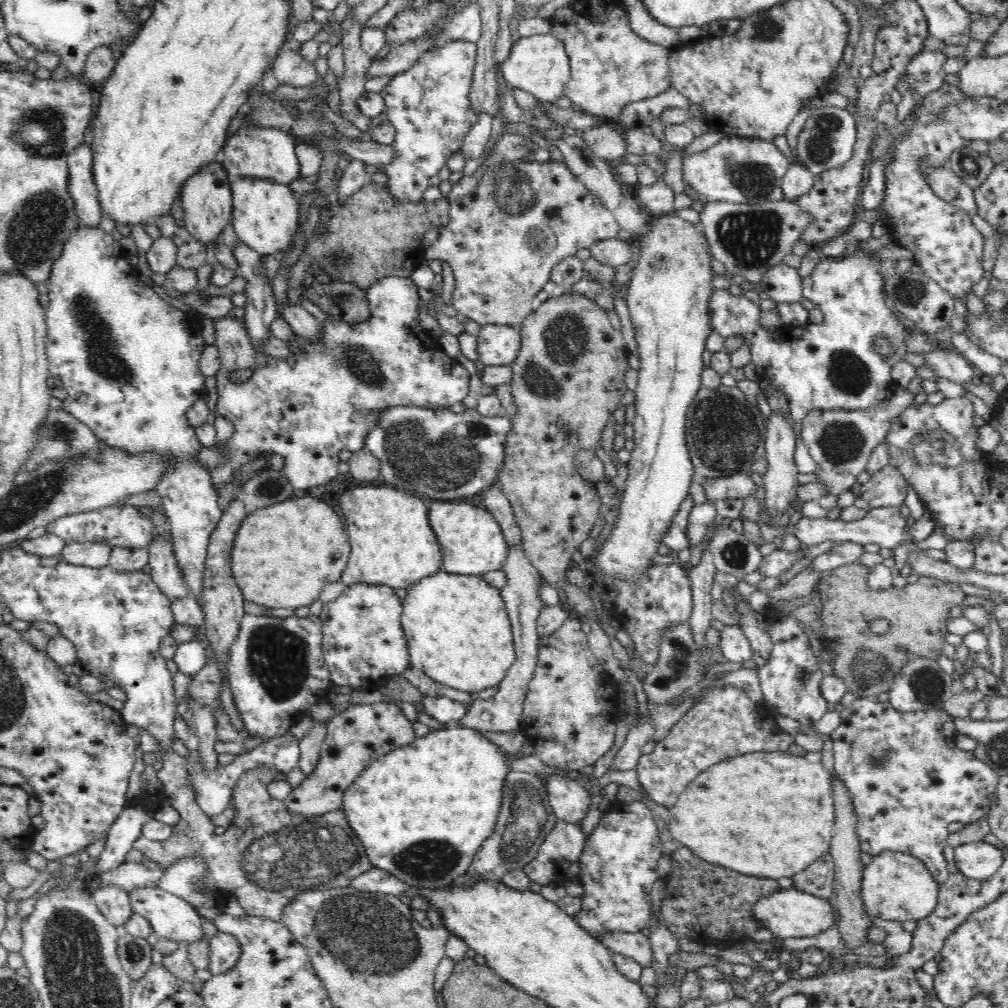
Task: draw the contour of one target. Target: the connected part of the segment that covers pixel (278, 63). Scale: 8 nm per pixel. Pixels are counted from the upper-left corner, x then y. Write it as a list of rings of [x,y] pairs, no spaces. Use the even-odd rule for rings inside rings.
[[[281,50],[274,59],[272,71],[280,85],[306,87],[318,78],[313,63],[306,61],[299,51],[294,50]]]

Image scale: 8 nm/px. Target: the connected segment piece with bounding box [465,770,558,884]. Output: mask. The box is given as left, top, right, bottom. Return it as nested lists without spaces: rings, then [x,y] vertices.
[[[511,770],[506,775],[505,785],[502,787],[500,804],[500,811],[494,826],[494,836],[482,842],[480,850],[465,873],[466,880],[477,879],[476,884],[480,882],[502,884],[504,876],[510,870],[526,868],[526,864],[536,859],[546,836],[556,828],[558,819],[548,801],[546,785],[536,773]]]

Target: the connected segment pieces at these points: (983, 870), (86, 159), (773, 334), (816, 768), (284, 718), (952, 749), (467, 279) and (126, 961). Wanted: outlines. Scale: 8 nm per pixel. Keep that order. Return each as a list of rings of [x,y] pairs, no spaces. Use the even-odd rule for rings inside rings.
[[[984,841],[962,844],[955,849],[955,854],[958,871],[978,881],[996,876],[1005,858],[999,845],[988,844]]]
[[[84,141],[68,155],[69,193],[74,199],[79,226],[96,228],[100,224],[100,201],[96,183],[92,177],[93,154]]]
[[[860,246],[854,247],[855,251],[842,256],[840,260],[832,257],[822,257],[816,264],[811,274],[803,278],[803,296],[812,301],[814,307],[818,308],[823,315],[823,322],[819,324],[808,323],[805,328],[783,327],[781,330],[766,331],[760,327],[758,318],[762,305],[756,305],[750,301],[743,288],[734,290],[715,289],[710,301],[712,329],[728,339],[734,335],[742,335],[746,343],[751,345],[752,362],[756,365],[758,381],[768,379],[770,388],[761,389],[762,394],[768,401],[776,392],[782,391],[786,399],[792,418],[790,423],[794,429],[796,448],[794,452],[795,464],[798,473],[816,474],[818,464],[810,454],[806,443],[801,437],[801,428],[804,418],[812,410],[826,410],[827,412],[850,412],[854,410],[867,410],[873,405],[878,405],[888,398],[891,386],[895,383],[892,378],[893,367],[899,362],[906,362],[908,347],[906,340],[912,336],[913,330],[908,329],[894,314],[892,308],[887,305],[883,284],[885,279],[881,273],[882,260],[878,257],[878,250],[868,250]],[[875,337],[888,337],[896,345],[894,358],[885,360],[881,358],[875,348],[873,339]]]
[[[789,751],[786,752],[752,752],[726,759],[718,762],[709,769],[702,771],[690,786],[683,790],[676,801],[676,805],[670,809],[669,829],[673,840],[680,842],[683,847],[688,848],[694,855],[698,856],[705,862],[710,864],[718,864],[724,866],[728,870],[740,872],[740,874],[748,874],[748,876],[758,876],[758,878],[770,878],[778,881],[784,877],[793,878],[796,874],[802,873],[810,862],[820,860],[822,856],[829,853],[831,835],[835,828],[835,809],[834,799],[832,798],[832,783],[830,783],[830,773],[821,762],[811,762],[804,756],[792,755]]]
[[[245,614],[242,617],[238,636],[230,649],[226,680],[248,736],[260,738],[261,743],[284,736],[290,733],[290,728],[303,715],[309,714],[311,706],[330,702],[329,696],[334,684],[324,660],[322,625],[321,618],[312,614],[302,618],[296,615],[279,618],[271,615],[252,616],[252,614]]]
[[[859,697],[841,712],[841,723],[831,733],[835,772],[850,791],[856,817],[861,852],[878,856],[886,850],[918,858],[940,884],[951,874],[944,848],[948,845],[950,824],[972,824],[989,815],[990,794],[995,794],[999,774],[972,751],[956,746],[955,723],[943,708],[900,712],[889,702]]]
[[[532,160],[523,164],[522,161],[504,161],[493,170],[489,169],[480,179],[477,189],[474,193],[464,195],[450,203],[449,221],[438,234],[436,241],[425,249],[425,258],[438,258],[442,262],[447,262],[454,275],[454,290],[452,291],[453,307],[457,310],[461,319],[471,320],[485,325],[520,327],[525,318],[534,312],[533,300],[536,294],[542,290],[542,287],[548,280],[551,280],[551,270],[564,258],[574,255],[580,248],[590,248],[592,244],[606,239],[616,239],[619,233],[619,223],[611,210],[608,210],[604,203],[592,194],[591,190],[567,167],[562,161],[538,162]]]
[[[121,931],[117,941],[117,954],[122,968],[135,982],[144,978],[145,972],[152,966],[153,946],[146,938],[138,938]]]

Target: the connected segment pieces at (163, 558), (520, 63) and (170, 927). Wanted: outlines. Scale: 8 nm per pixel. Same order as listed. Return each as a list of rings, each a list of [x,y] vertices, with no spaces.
[[[156,507],[150,511],[150,517],[157,530],[157,537],[149,548],[150,577],[156,583],[162,594],[171,604],[178,599],[183,599],[191,594],[186,584],[185,576],[179,569],[172,541],[169,520],[164,515],[163,507]]]
[[[549,32],[520,37],[503,62],[502,72],[508,84],[529,92],[539,101],[552,103],[563,95],[571,79],[571,64],[565,44]]]
[[[159,887],[150,889],[138,888],[138,890],[130,892],[129,897],[133,912],[137,912],[140,916],[147,918],[152,925],[153,933],[160,939],[186,943],[189,946],[196,944],[196,942],[200,944],[204,940],[203,934],[205,930],[203,922],[205,919],[182,897],[169,894],[166,890],[161,890]]]

